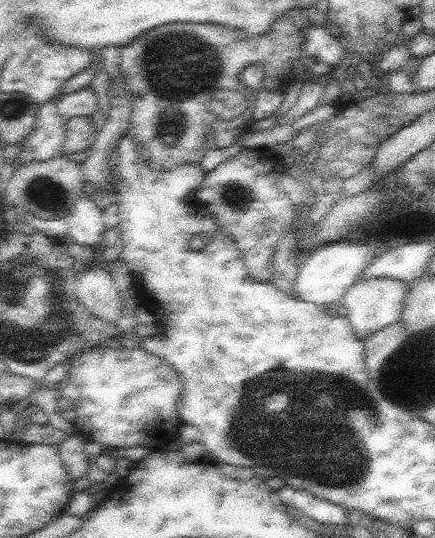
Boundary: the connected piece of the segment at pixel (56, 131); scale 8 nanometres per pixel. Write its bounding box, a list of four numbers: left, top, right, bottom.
[17,97,68,163]

